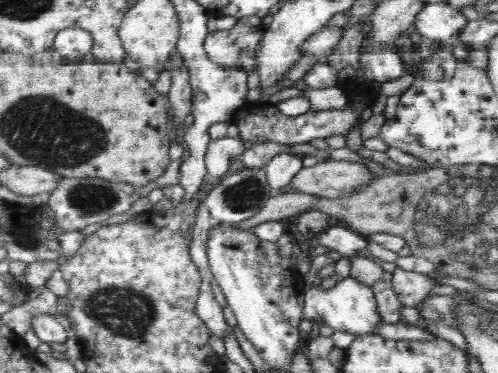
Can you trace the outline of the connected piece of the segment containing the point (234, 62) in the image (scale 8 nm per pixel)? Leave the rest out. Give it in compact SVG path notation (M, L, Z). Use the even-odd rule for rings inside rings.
M258 16L239 18L233 28L206 35L206 54L210 61L224 69L242 69L250 73L254 70L255 52L266 29Z

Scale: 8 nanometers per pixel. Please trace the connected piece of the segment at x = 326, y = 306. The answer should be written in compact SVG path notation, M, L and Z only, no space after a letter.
M344 278L330 290L324 290L320 284L312 286L305 292L306 300L303 308L303 318L310 321L322 320L324 324L334 330L352 332L357 337L366 335L377 335L373 329L381 322L377 313L377 302L375 294L370 285L360 284L354 278Z

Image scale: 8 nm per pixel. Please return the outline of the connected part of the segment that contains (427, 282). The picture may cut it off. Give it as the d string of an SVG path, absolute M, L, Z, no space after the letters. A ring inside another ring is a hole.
M396 266L391 281L398 300L403 306L411 307L416 307L434 286L438 286L431 276L422 275L418 271L402 270L399 266Z

